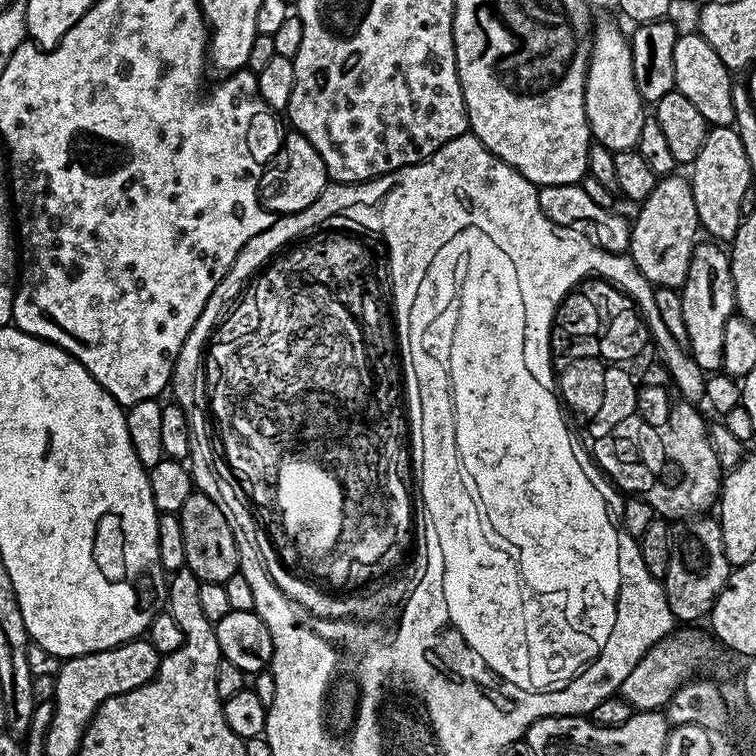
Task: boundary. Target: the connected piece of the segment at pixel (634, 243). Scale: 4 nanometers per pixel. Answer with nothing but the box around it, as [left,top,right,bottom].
[627,174,701,289]

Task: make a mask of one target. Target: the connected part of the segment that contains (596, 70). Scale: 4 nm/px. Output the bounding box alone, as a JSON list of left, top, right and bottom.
[584,19,646,154]

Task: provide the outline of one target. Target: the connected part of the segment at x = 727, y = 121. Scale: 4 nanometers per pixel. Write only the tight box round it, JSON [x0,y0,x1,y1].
[674,34,735,128]

